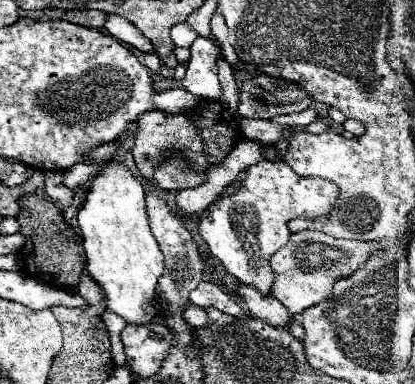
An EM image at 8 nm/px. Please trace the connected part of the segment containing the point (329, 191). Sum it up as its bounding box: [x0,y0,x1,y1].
[198,160,338,294]

